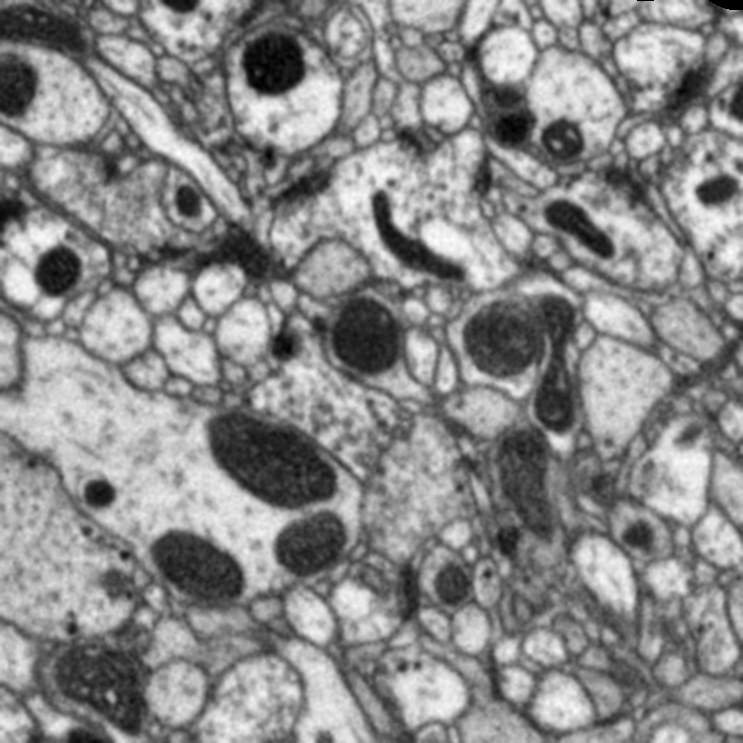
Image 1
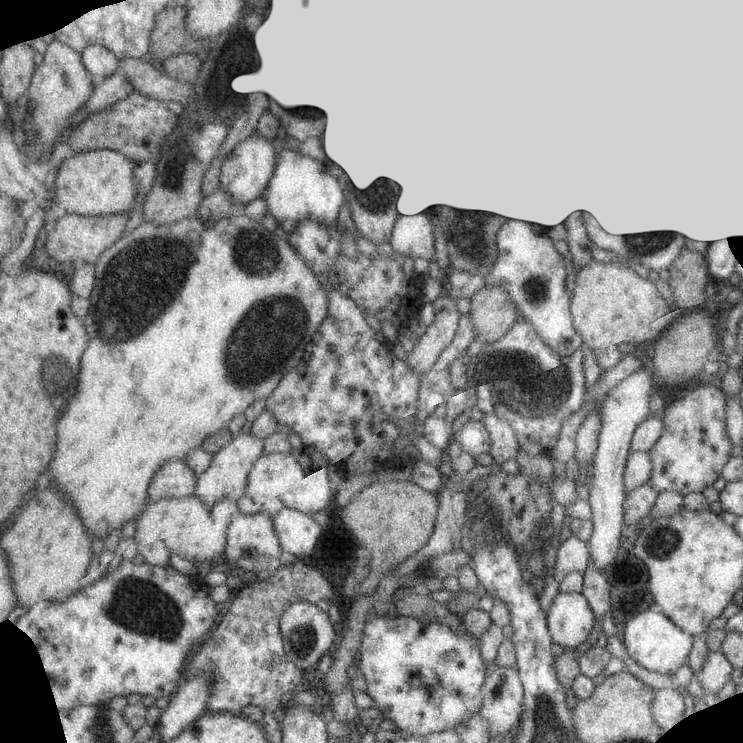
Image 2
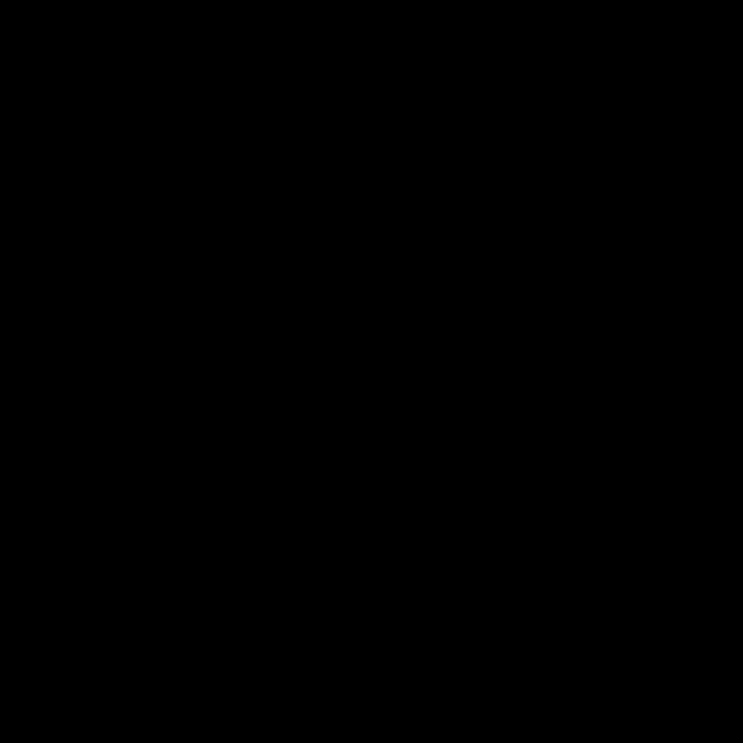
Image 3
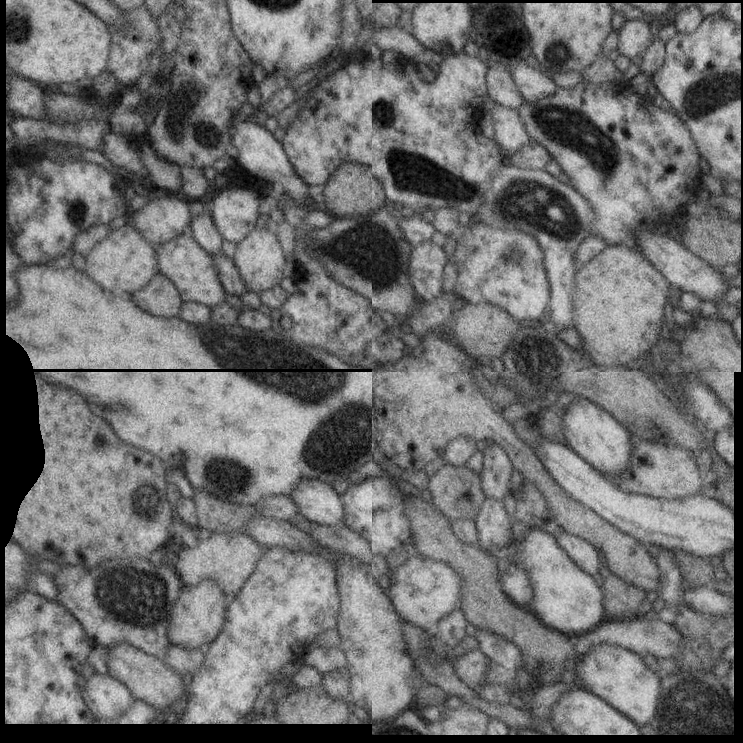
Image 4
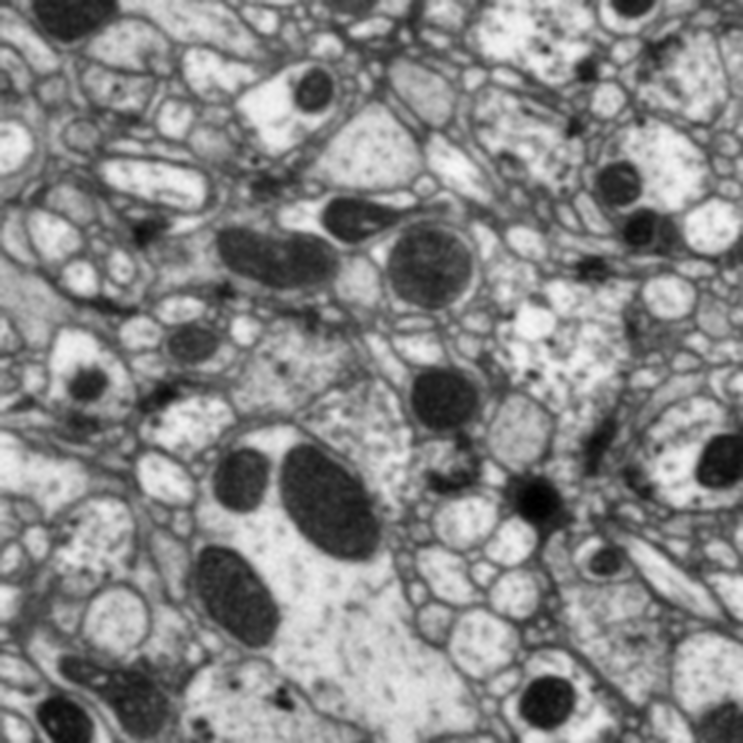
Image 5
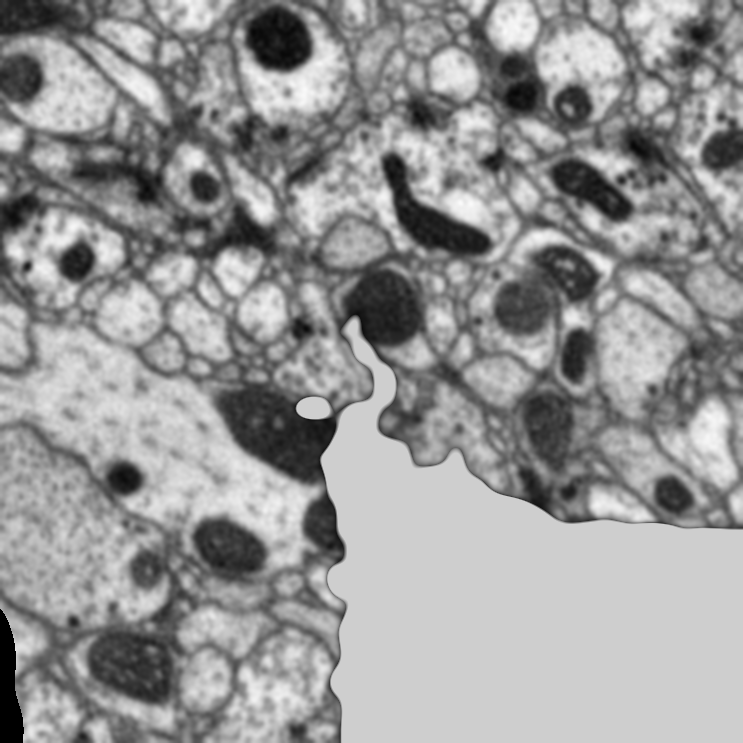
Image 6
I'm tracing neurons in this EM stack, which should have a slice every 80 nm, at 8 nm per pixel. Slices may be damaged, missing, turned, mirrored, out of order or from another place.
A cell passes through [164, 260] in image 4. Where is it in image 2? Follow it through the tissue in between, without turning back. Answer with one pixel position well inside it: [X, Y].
[226, 476]

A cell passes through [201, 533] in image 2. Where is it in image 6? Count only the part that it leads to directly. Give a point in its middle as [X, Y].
[130, 315]

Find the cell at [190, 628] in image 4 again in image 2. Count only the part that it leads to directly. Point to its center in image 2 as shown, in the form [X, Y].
[90, 182]

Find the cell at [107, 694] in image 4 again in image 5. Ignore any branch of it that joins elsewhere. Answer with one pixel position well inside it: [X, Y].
[16, 730]

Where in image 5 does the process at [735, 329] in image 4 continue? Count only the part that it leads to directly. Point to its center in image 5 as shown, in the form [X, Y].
[329, 46]

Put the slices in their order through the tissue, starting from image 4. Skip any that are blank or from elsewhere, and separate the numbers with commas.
4, 6, 1, 5, 2

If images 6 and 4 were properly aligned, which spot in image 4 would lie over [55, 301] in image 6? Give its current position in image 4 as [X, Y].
[54, 249]

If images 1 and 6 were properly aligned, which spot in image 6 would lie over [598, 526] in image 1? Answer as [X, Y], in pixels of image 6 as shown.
[629, 489]

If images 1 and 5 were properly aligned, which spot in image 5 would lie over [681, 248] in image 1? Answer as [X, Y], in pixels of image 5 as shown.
[499, 80]

